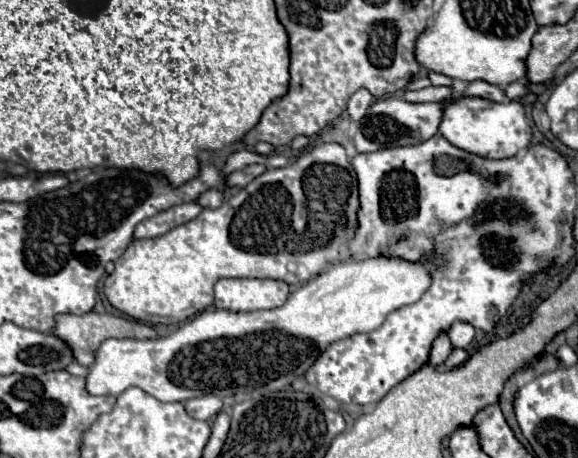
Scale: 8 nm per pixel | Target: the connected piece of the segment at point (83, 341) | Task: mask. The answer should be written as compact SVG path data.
M88 311L84 315L56 315L56 325L52 329L52 333L62 339L70 349L74 359L84 365L90 367L96 347L100 347L100 343L104 339L110 337L132 337L132 339L154 339L156 331L144 323L136 323L134 319L124 319L124 317L116 317L116 315L108 315L108 313L96 313L96 311Z

